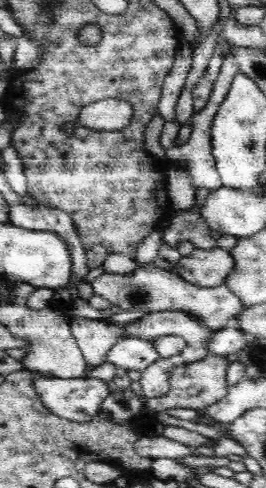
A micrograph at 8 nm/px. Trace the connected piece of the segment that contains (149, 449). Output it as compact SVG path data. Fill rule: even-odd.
M143 436L135 442L134 451L140 457L149 457L150 459L170 458L177 460L183 457L195 456L196 448L181 443L173 438L161 436Z

